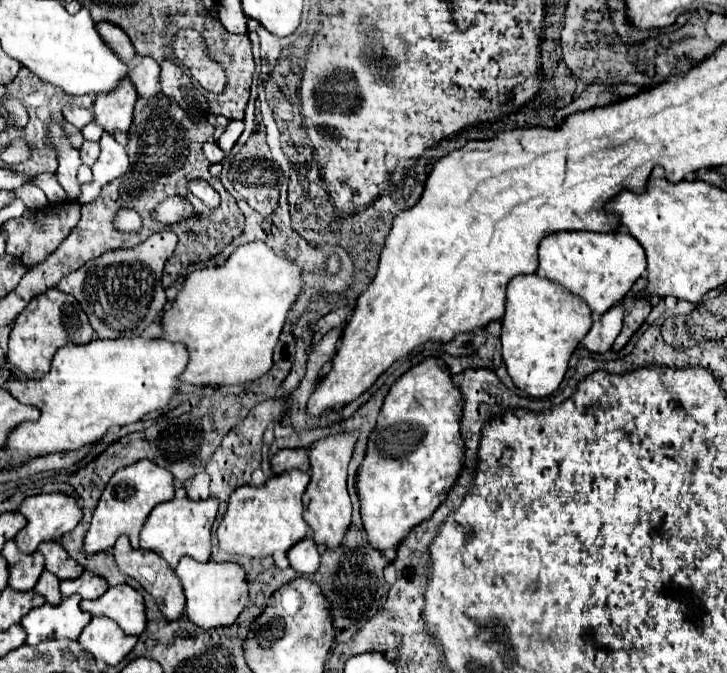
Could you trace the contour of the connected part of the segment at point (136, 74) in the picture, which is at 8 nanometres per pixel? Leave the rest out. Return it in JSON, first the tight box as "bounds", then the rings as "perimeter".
{"bounds":[130,58,160,100],"perimeter":[[[140,58],[134,64],[134,70],[130,74],[132,84],[136,86],[136,92],[140,98],[150,100],[150,98],[158,98],[160,96],[160,66],[152,60],[152,58]]]}

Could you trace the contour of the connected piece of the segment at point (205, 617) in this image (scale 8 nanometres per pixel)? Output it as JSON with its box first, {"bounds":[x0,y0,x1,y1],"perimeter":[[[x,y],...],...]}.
{"bounds":[174,558,248,630],"perimeter":[[[182,558],[174,572],[180,578],[186,596],[184,616],[200,630],[234,624],[238,614],[244,610],[248,602],[246,576],[238,564],[214,564],[214,562],[200,564],[192,558]]]}

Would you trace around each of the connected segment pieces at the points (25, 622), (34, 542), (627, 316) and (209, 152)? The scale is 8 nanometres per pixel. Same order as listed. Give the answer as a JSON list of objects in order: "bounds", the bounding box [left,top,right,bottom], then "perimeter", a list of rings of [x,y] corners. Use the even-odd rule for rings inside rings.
[{"bounds":[20,594,92,646],"perimeter":[[[74,594],[64,598],[58,606],[44,604],[30,610],[20,624],[26,630],[26,644],[36,646],[50,638],[76,640],[90,620],[92,616],[80,610],[80,596]]]},{"bounds":[14,494,82,554],"perimeter":[[[38,494],[38,496],[28,496],[18,512],[26,518],[26,526],[18,532],[18,536],[14,538],[18,544],[18,550],[22,554],[30,554],[36,552],[40,542],[48,542],[48,540],[60,540],[66,532],[70,532],[80,520],[82,520],[82,510],[78,508],[74,498],[66,498],[64,494]]]},{"bounds":[612,296,650,352],"perimeter":[[[626,296],[622,300],[624,306],[624,326],[622,332],[618,334],[612,350],[618,352],[626,346],[626,342],[632,338],[632,334],[642,326],[642,322],[646,320],[646,316],[650,314],[650,300],[648,298],[636,298],[636,296]]]},{"bounds":[202,142,224,164],"perimeter":[[[206,142],[202,150],[204,150],[204,156],[208,158],[208,162],[210,162],[210,164],[218,164],[218,162],[222,162],[222,160],[224,160],[224,152],[218,148],[218,144],[216,144],[216,142],[214,142],[214,144]]]}]

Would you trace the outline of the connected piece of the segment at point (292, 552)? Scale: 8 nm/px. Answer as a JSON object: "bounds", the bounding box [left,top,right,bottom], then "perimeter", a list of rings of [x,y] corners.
{"bounds":[288,536,320,576],"perimeter":[[[306,536],[300,544],[294,544],[288,550],[288,560],[290,566],[300,574],[300,576],[310,576],[318,570],[320,566],[320,554],[316,550],[316,544],[310,536]]]}

